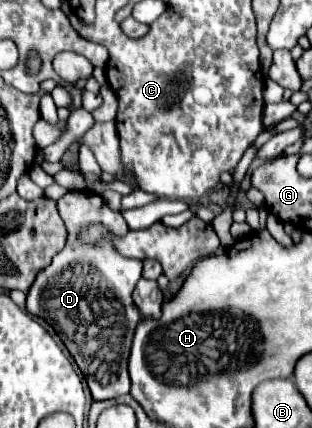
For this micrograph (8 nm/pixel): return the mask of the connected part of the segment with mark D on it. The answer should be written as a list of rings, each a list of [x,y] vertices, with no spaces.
[[[67,191],[57,201],[61,219],[67,227],[67,245],[57,253],[47,269],[39,273],[35,285],[27,293],[27,311],[51,323],[75,363],[83,371],[95,401],[113,399],[129,393],[129,351],[135,327],[141,317],[135,309],[131,293],[141,279],[141,261],[117,255],[109,245],[87,247],[79,243],[79,229],[91,221],[109,227],[111,233],[123,235],[129,231],[121,213],[115,213],[105,201],[89,191]]]

